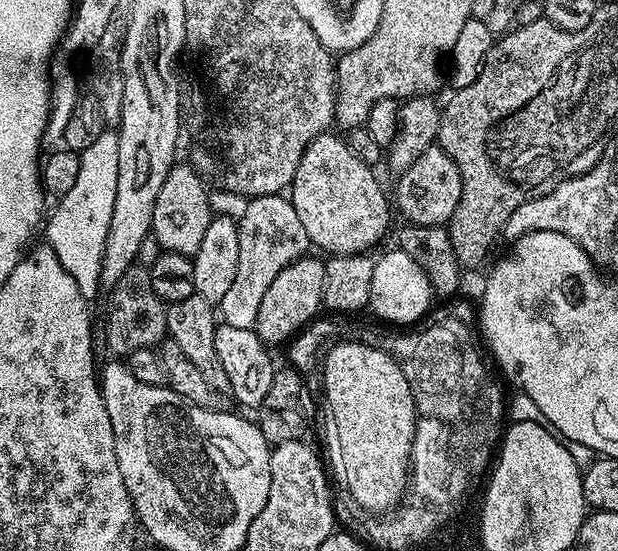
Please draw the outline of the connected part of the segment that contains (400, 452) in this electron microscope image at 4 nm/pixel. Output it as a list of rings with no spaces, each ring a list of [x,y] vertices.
[[[339,341],[335,346],[327,350],[327,356],[321,364],[321,376],[323,375],[323,391],[327,394],[327,403],[331,406],[331,419],[335,422],[335,431],[339,434],[339,451],[343,454],[343,479],[347,482],[347,491],[352,495],[354,506],[367,513],[387,513],[402,500],[409,482],[409,468],[411,465],[411,446],[415,440],[415,421],[417,412],[415,410],[415,398],[410,391],[409,382],[405,379],[397,361],[389,356],[379,347],[371,347],[350,341]]]

